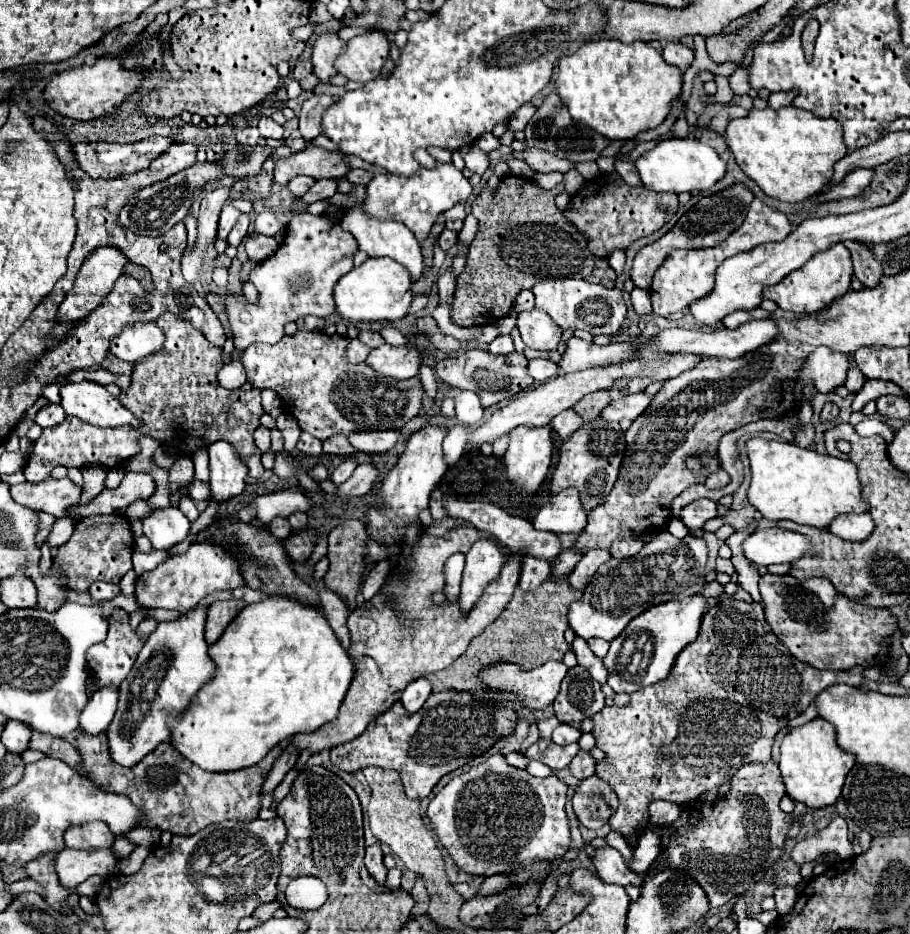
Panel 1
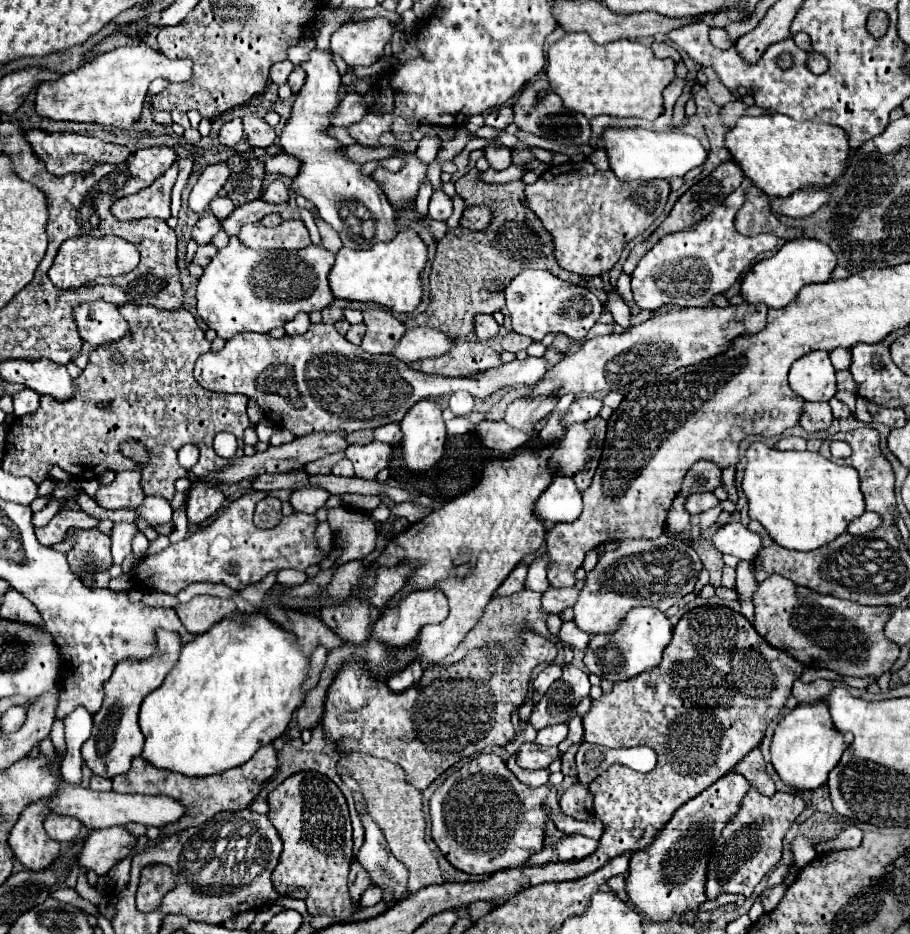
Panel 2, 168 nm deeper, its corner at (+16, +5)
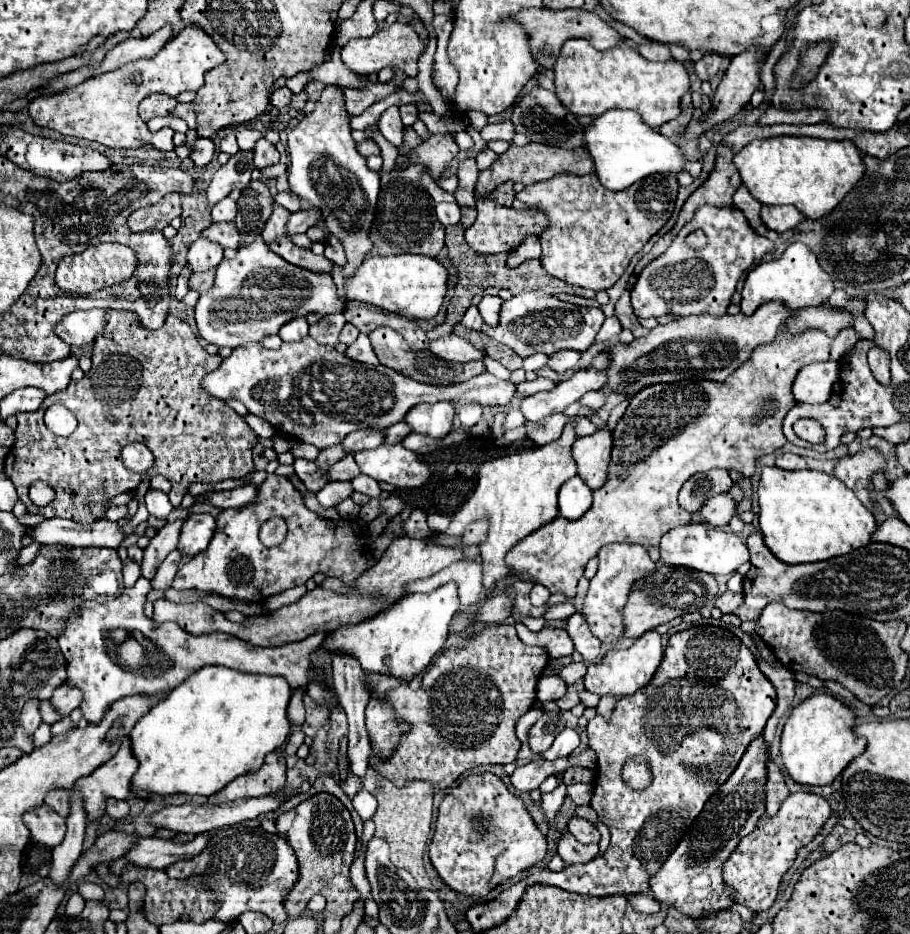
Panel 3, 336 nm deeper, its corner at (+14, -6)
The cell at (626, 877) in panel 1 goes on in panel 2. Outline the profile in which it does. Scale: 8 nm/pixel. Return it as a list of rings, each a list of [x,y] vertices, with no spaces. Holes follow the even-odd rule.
[[[570,834],[558,840],[554,848],[560,860],[582,860],[584,856],[590,856],[598,848],[598,842],[580,834]]]

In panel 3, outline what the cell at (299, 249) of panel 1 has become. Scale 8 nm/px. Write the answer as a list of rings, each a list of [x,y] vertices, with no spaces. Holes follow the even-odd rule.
[[[258,234],[254,241],[246,247],[240,247],[234,259],[222,259],[222,263],[216,269],[216,281],[208,291],[202,291],[198,303],[196,303],[196,323],[198,333],[208,343],[216,347],[238,347],[242,343],[250,341],[262,341],[268,335],[276,335],[282,325],[296,317],[308,317],[310,313],[316,313],[320,317],[326,317],[330,313],[342,313],[344,301],[336,293],[336,285],[330,277],[330,273],[314,273],[306,271],[302,267],[290,265],[282,257],[270,253],[270,249],[264,245],[264,239]]]

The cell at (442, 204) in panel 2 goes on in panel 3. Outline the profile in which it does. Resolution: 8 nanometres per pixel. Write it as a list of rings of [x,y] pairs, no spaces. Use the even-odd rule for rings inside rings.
[[[436,203],[436,217],[442,225],[454,225],[460,221],[460,207],[458,203]]]

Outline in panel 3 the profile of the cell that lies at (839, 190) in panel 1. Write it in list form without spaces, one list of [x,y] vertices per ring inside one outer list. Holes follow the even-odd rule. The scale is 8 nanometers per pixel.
[[[780,205],[780,207],[762,207],[762,221],[768,229],[774,229],[778,233],[784,233],[788,229],[794,229],[800,225],[806,217],[794,207],[794,205]]]

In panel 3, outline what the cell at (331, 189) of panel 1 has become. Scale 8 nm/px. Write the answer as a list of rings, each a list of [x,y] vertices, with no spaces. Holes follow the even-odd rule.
[[[212,223],[208,229],[202,231],[204,237],[208,237],[210,241],[220,243],[224,249],[232,247],[238,249],[240,247],[240,231],[236,229],[234,223]]]

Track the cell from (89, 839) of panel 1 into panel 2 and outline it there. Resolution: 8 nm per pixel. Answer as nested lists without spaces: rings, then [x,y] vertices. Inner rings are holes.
[[[50,812],[44,818],[44,830],[52,840],[58,842],[72,842],[78,838],[80,832],[80,820],[76,818],[68,818],[68,816],[60,816],[56,812]]]

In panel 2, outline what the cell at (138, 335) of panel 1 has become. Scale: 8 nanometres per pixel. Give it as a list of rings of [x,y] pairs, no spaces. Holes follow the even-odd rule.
[[[104,300],[78,304],[72,316],[76,320],[80,338],[90,342],[94,348],[120,340],[128,332],[128,322],[120,316],[118,308]]]

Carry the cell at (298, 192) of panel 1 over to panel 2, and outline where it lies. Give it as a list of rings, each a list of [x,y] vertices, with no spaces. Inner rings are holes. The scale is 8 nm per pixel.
[[[276,180],[272,182],[266,192],[262,194],[262,200],[268,202],[268,204],[282,204],[282,202],[288,202],[288,188],[282,180]]]

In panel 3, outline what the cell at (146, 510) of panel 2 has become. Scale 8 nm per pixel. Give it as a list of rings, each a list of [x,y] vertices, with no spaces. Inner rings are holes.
[[[148,491],[144,497],[144,503],[148,507],[148,513],[158,519],[166,519],[170,515],[170,511],[174,509],[172,503],[168,501],[168,495],[162,491]]]

